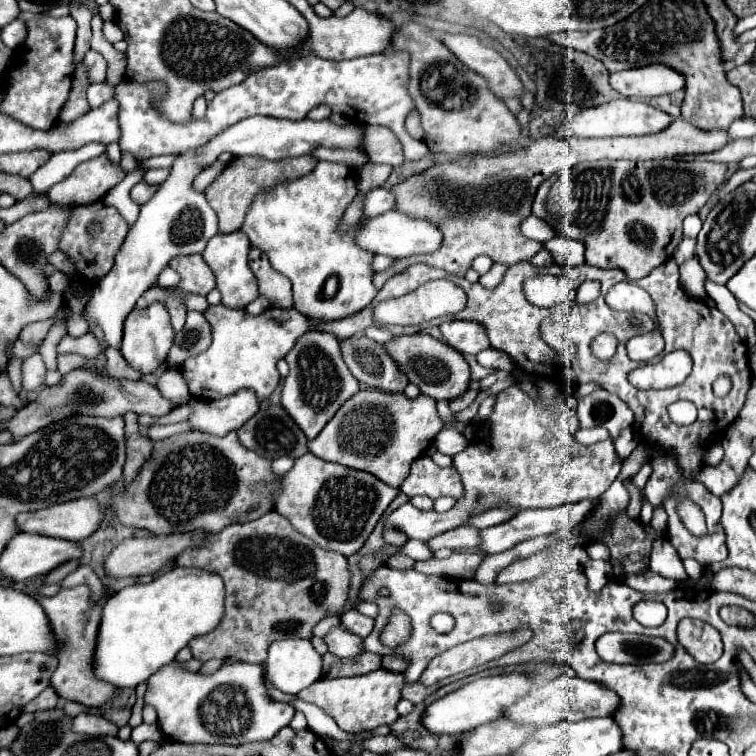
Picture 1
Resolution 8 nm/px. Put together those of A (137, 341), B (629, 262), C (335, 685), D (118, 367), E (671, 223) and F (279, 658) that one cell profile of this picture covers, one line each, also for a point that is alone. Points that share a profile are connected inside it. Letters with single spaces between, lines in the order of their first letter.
A
B E
C
D
F

